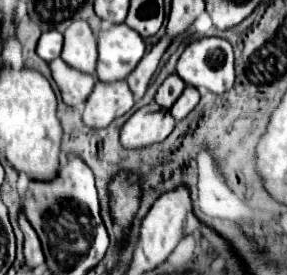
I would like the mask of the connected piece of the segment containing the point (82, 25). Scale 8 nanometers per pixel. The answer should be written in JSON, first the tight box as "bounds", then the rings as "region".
{"bounds":[61,20,97,76],"region":[[[77,20],[65,30],[63,36],[65,36],[65,46],[63,46],[61,58],[69,66],[95,76],[97,40],[95,40],[89,24],[83,20]]]}

